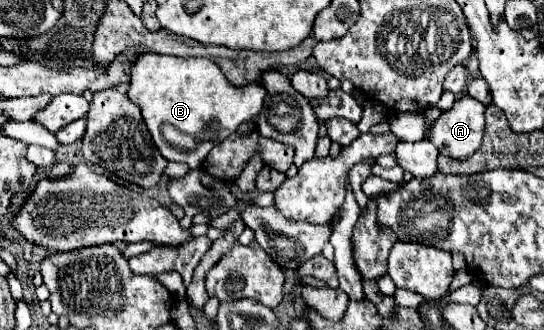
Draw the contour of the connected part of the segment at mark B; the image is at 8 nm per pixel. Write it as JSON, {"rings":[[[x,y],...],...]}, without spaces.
{"rings":[[[149,52],[137,58],[127,96],[141,106],[143,120],[165,160],[201,168],[213,146],[261,112],[267,92],[259,82],[245,88],[231,86],[209,58],[175,58]]]}

